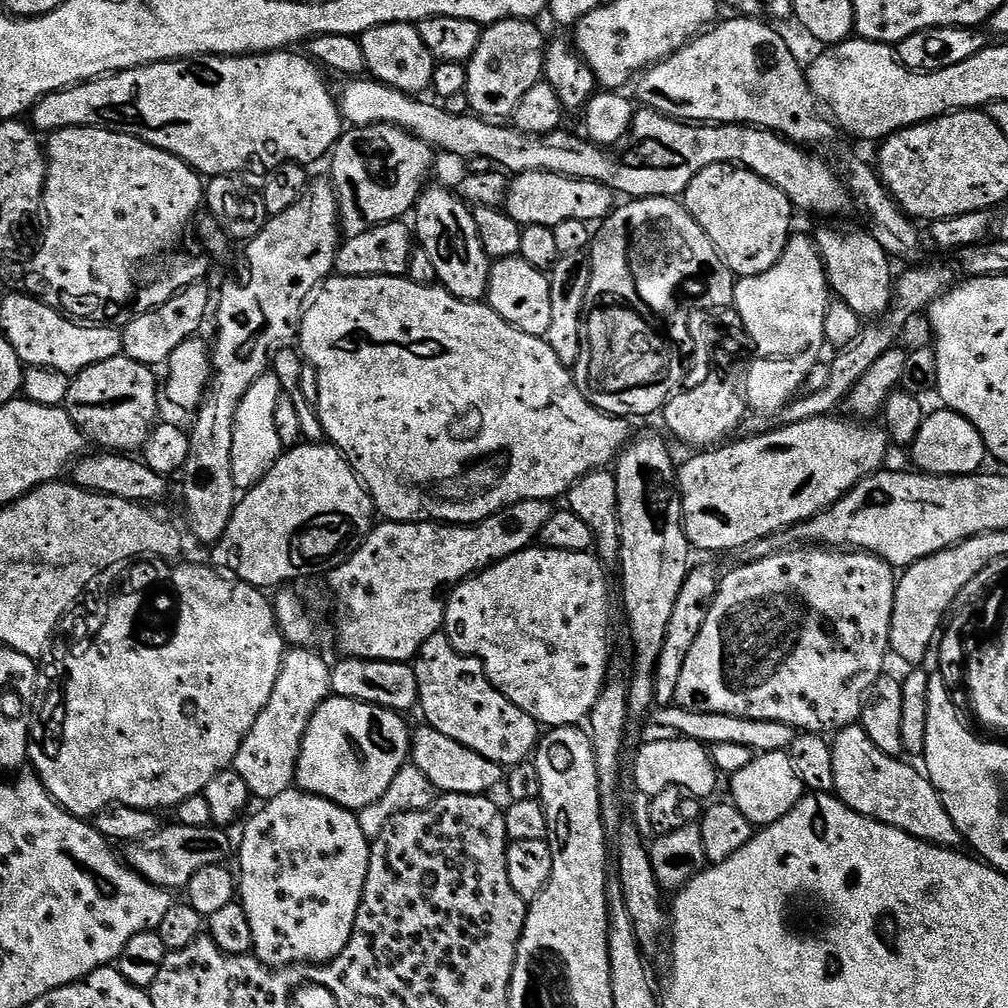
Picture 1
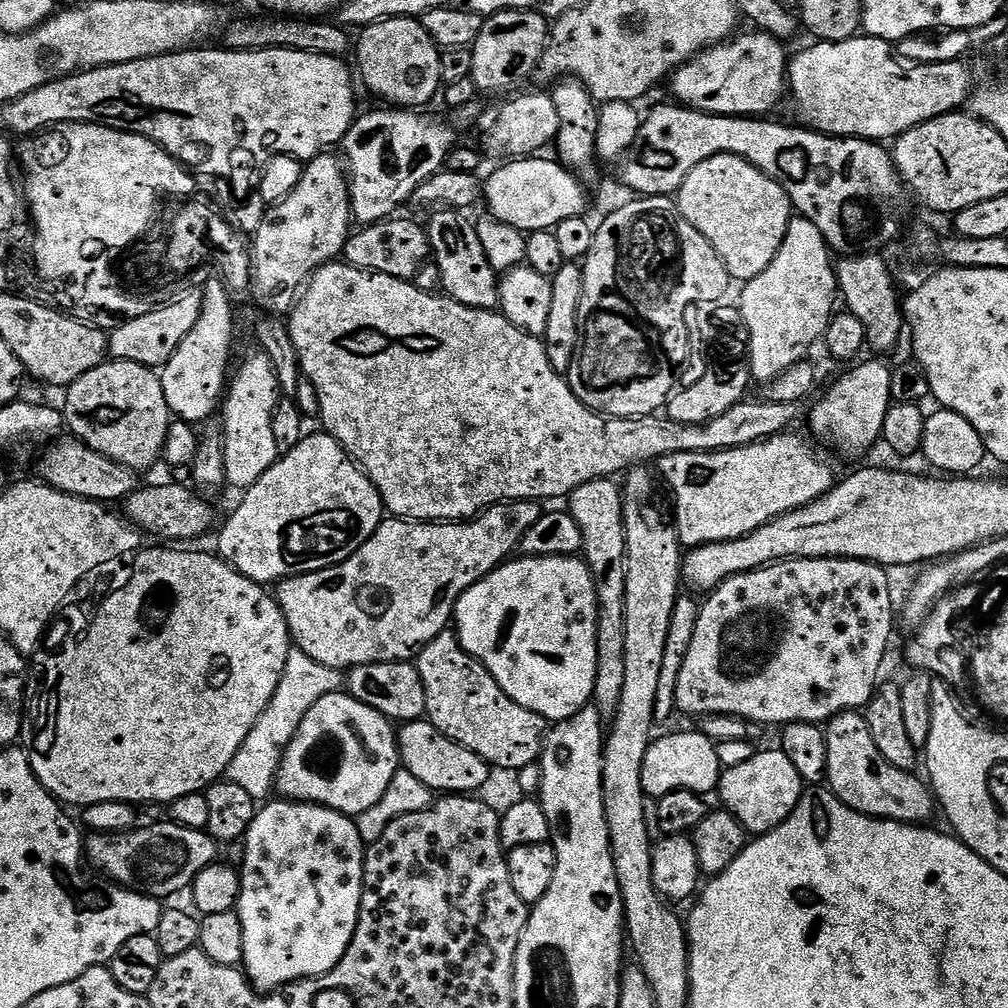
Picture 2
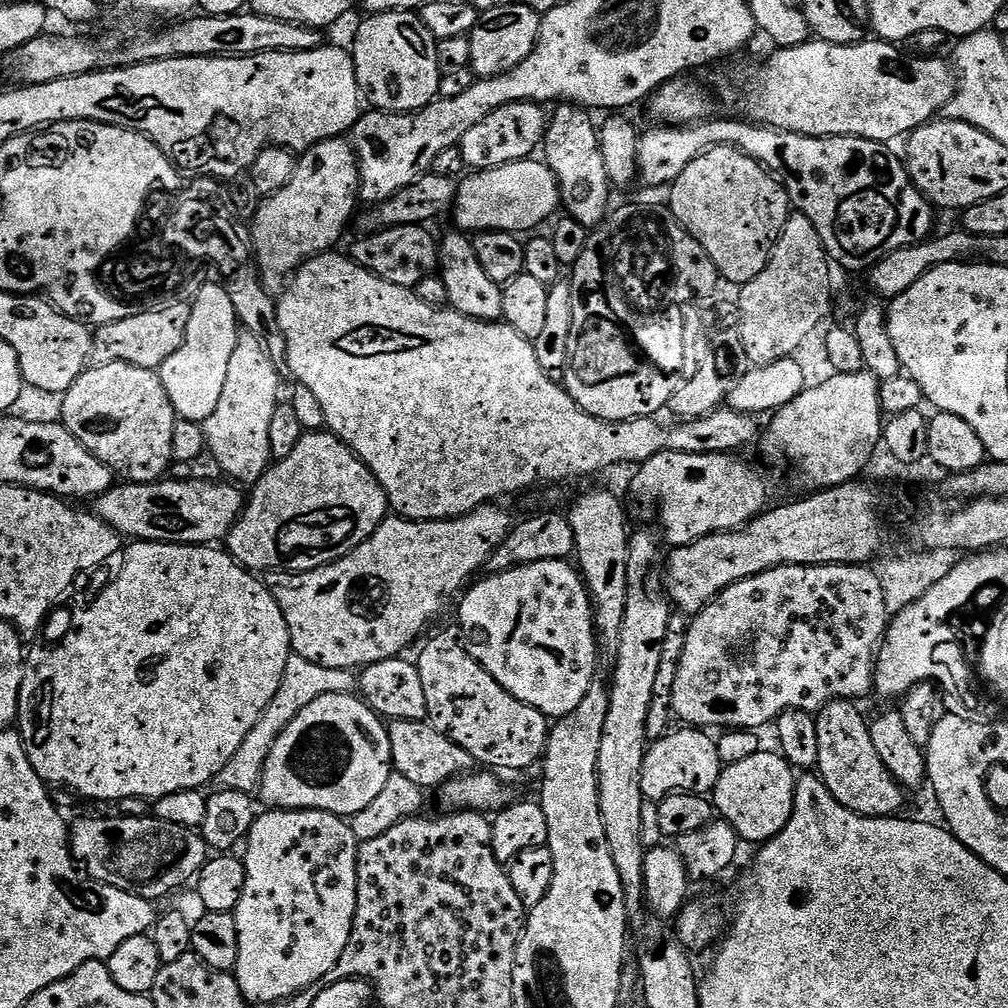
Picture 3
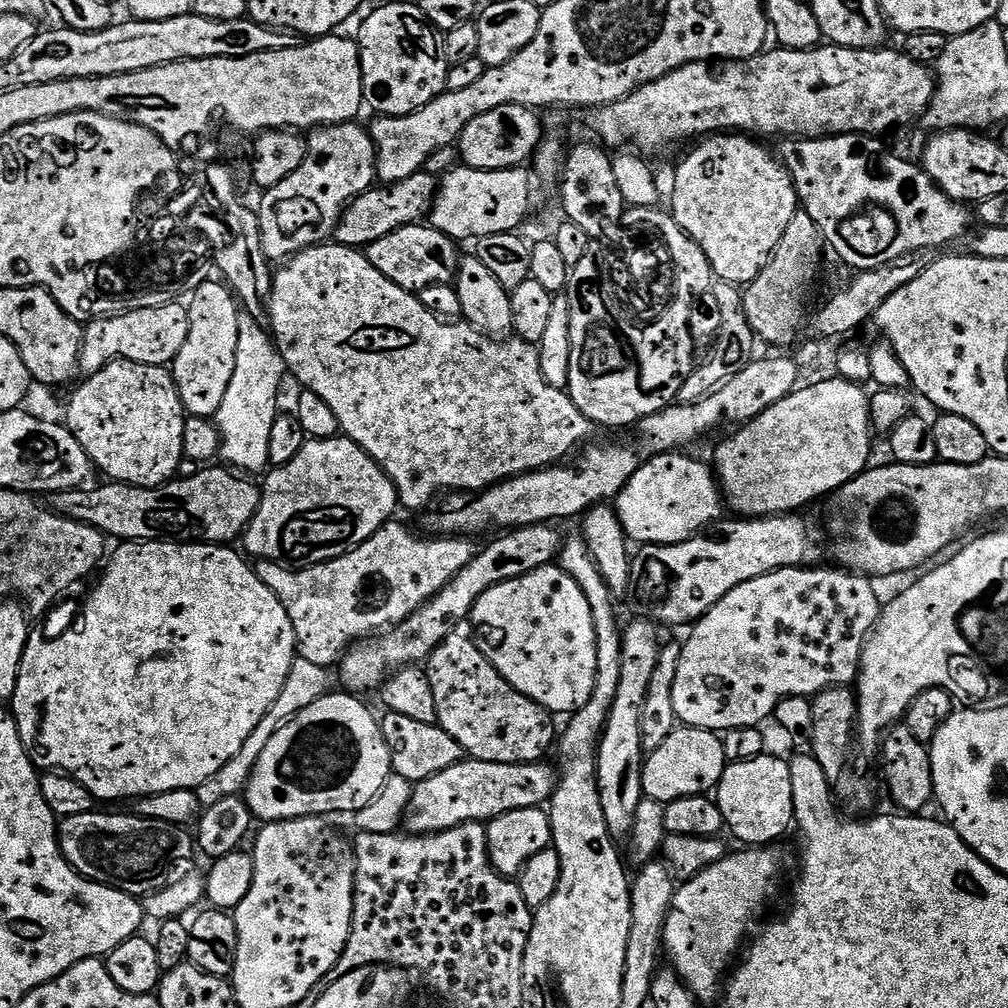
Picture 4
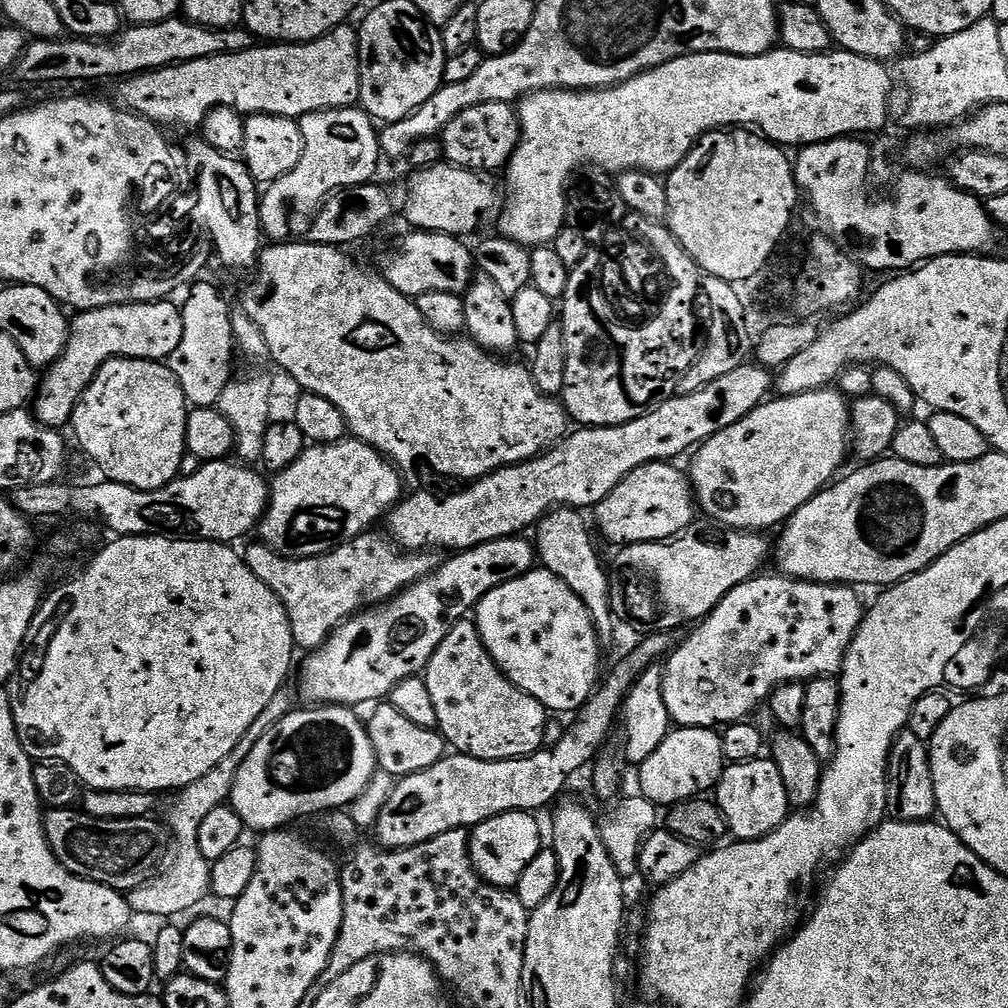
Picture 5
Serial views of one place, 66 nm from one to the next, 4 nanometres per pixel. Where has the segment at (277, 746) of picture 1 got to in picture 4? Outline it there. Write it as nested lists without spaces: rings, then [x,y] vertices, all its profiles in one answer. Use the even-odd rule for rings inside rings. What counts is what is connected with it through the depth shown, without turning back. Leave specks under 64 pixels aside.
[[[297,655],[296,661],[290,666],[290,674],[286,674],[286,686],[282,686],[282,694],[278,694],[274,706],[270,706],[270,710],[266,710],[262,722],[258,722],[258,726],[254,726],[254,734],[250,734],[250,738],[246,738],[245,744],[238,749],[238,754],[234,754],[234,758],[230,758],[230,762],[226,762],[226,766],[222,766],[222,770],[218,770],[218,774],[206,778],[206,782],[202,782],[199,788],[195,789],[195,794],[204,808],[214,806],[214,802],[222,802],[222,798],[240,796],[243,793],[248,786],[250,774],[258,762],[258,757],[262,754],[262,750],[266,750],[266,742],[270,742],[273,731],[282,727],[285,720],[291,720],[302,710],[306,710],[306,706],[310,706],[318,698],[333,691],[332,674],[329,669],[314,666],[314,662],[306,662],[306,658]]]

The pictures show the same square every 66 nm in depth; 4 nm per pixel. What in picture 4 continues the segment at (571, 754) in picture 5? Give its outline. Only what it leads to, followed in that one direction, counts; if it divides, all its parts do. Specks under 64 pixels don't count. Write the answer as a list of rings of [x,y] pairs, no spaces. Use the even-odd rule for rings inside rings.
[[[465,758],[413,787],[402,824],[412,834],[445,832],[459,824],[487,822],[514,810],[538,808],[551,801],[557,779],[557,769],[548,762],[499,764]]]

